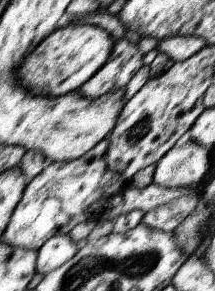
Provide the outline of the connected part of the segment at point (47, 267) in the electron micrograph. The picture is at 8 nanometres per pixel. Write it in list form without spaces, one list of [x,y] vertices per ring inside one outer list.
[[[68,235],[52,236],[37,252],[36,270],[40,274],[48,274],[59,268],[77,254],[78,246]]]

